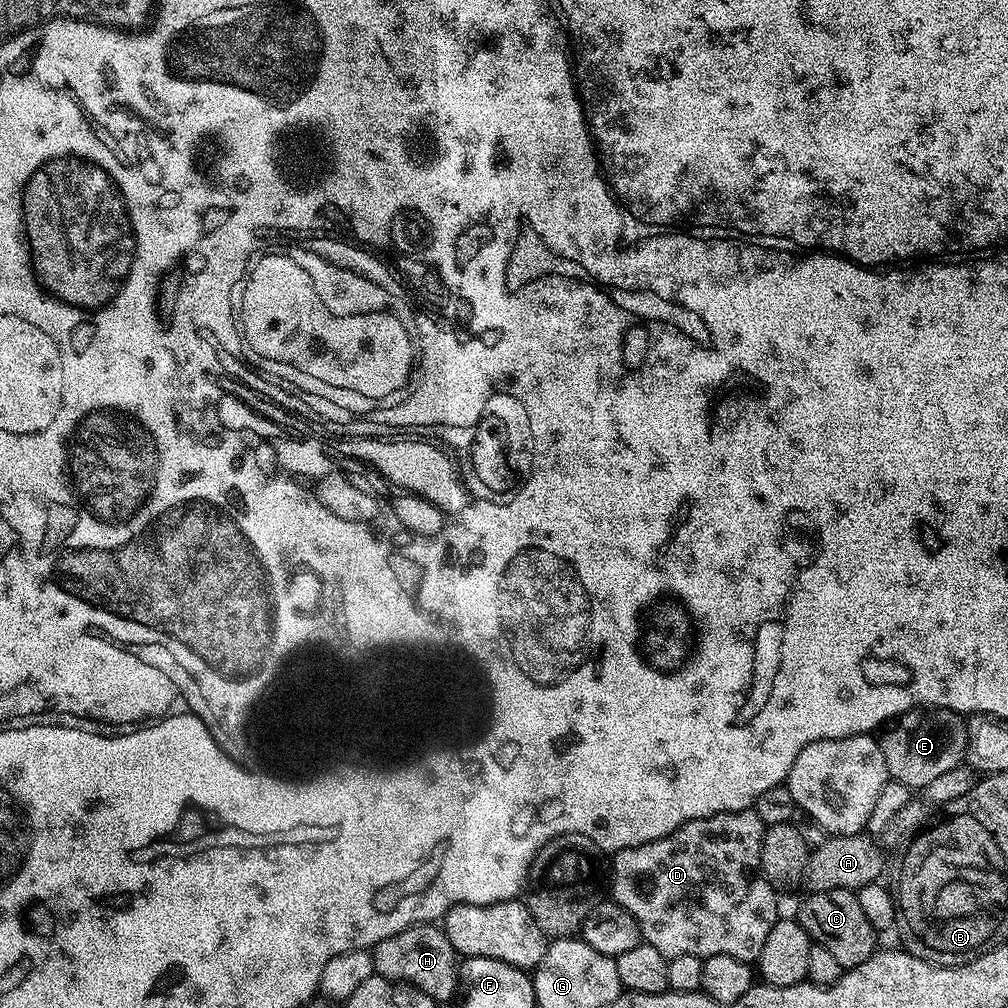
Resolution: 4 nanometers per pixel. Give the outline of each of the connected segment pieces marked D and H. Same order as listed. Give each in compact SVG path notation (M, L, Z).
M754 810L723 812L686 822L669 836L615 853L610 860L611 899L636 919L643 943L654 946L663 956L730 954L730 958L759 961L762 945L778 919L777 889L766 882L759 869L765 827Z
M435 923L415 924L413 928L402 930L378 942L371 953L372 966L377 976L411 984L437 1002L450 999L455 992L457 995L460 982L458 957L454 946L450 946L443 927Z

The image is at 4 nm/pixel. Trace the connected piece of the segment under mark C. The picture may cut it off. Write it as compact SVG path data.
M851 888L842 890L826 890L825 892L808 892L804 905L800 908L798 919L806 934L815 943L826 946L830 954L844 969L857 968L878 951L878 934L874 926L866 918L862 906L858 906L858 898Z

